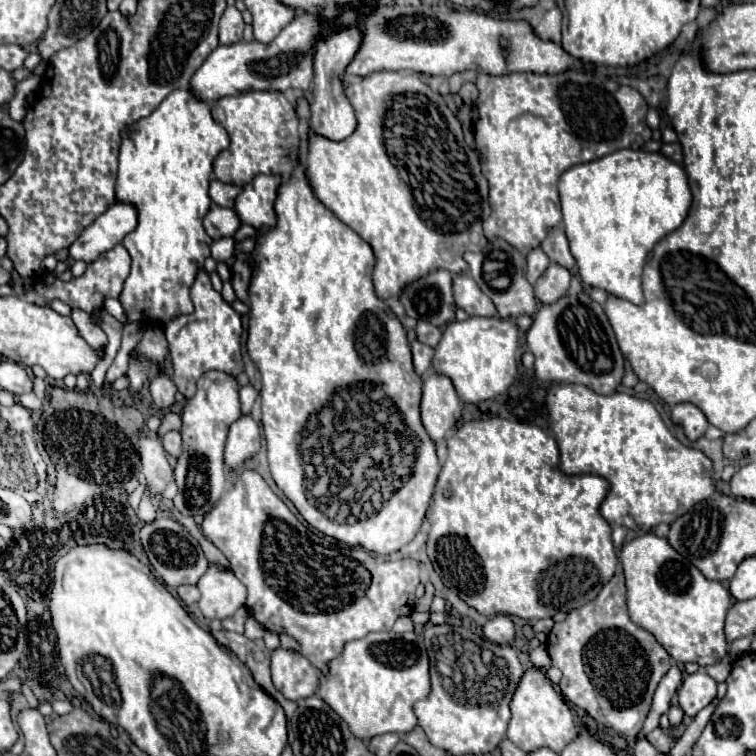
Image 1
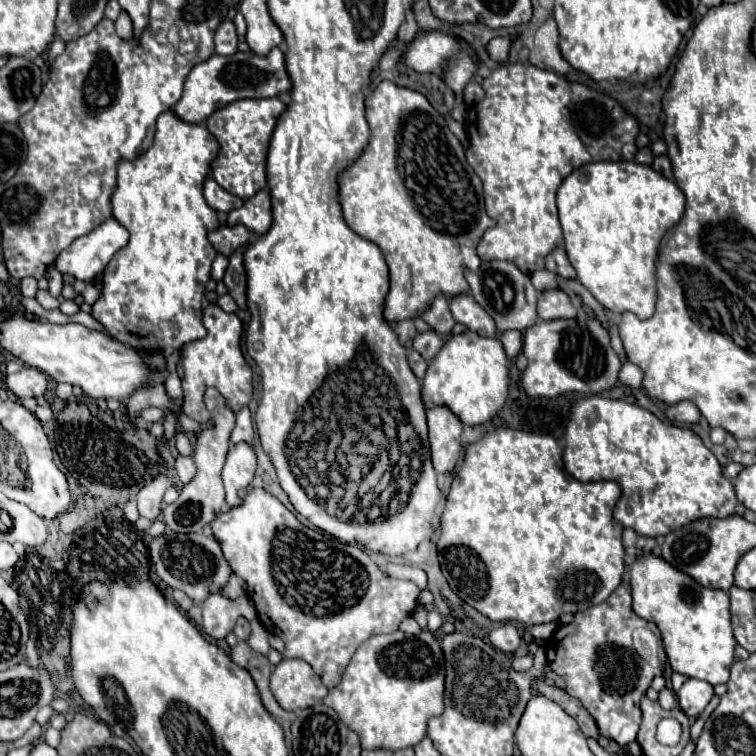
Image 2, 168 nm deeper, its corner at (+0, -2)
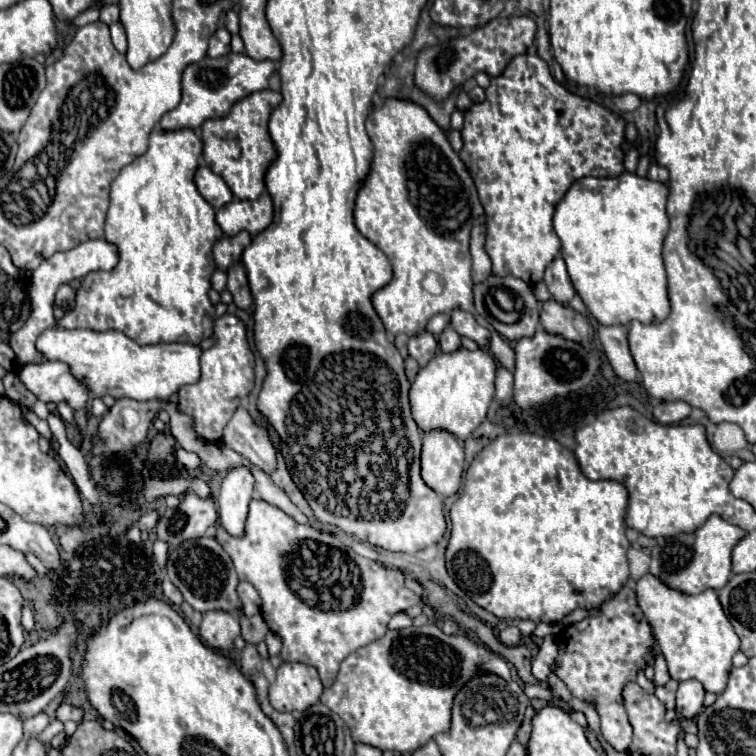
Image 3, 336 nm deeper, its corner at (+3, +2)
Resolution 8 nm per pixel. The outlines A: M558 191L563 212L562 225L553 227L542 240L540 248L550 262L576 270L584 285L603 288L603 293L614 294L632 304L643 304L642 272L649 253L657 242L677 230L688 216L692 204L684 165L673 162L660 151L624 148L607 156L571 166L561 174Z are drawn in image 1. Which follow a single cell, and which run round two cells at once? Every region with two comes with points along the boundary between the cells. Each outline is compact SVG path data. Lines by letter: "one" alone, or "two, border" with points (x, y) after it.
A: two, border (561, 226), (566, 236), (570, 253), (574, 257), (575, 269)

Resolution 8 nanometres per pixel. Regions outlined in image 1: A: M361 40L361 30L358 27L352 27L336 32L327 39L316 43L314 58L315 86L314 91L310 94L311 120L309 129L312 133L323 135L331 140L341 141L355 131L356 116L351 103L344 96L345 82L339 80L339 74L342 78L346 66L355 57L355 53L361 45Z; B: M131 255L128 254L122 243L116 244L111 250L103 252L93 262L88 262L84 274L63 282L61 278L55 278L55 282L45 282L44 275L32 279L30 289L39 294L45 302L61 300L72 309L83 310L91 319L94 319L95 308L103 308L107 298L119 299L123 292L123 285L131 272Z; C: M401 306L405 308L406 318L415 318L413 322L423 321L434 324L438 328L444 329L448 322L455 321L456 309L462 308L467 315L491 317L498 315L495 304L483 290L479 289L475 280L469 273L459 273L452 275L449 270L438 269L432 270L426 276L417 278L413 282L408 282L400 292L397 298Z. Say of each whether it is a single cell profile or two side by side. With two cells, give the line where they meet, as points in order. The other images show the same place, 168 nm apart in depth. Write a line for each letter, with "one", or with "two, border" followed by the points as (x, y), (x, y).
A: one
B: one
C: two, border (452, 275), (452, 296), (454, 303), (458, 307)

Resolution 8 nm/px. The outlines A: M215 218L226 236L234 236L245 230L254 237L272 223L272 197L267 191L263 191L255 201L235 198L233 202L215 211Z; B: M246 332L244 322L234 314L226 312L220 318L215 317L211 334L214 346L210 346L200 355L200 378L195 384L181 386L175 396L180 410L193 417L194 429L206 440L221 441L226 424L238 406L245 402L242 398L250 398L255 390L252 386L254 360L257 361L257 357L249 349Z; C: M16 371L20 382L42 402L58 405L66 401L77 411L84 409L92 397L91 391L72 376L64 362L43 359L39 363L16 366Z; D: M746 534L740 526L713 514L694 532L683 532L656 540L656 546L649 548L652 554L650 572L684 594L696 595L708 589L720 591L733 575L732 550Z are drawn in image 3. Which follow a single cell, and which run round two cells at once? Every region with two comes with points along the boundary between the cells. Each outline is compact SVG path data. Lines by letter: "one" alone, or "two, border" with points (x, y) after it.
A: one
B: one
C: one
D: one

